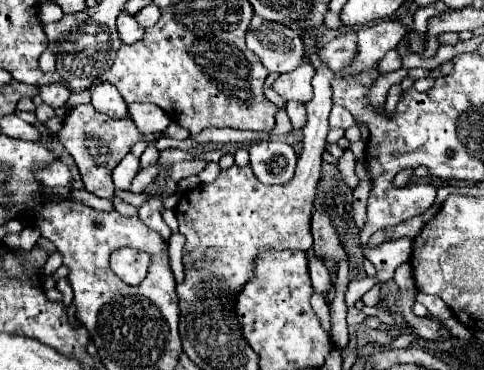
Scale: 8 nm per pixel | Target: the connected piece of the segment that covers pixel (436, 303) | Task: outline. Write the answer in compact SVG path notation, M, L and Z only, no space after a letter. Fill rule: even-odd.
M417 292L417 300L429 310L429 314L433 314L433 316L437 316L441 320L453 316L451 310L449 310L449 306L439 296L433 296L433 294L429 296L429 294L423 294L423 292Z

